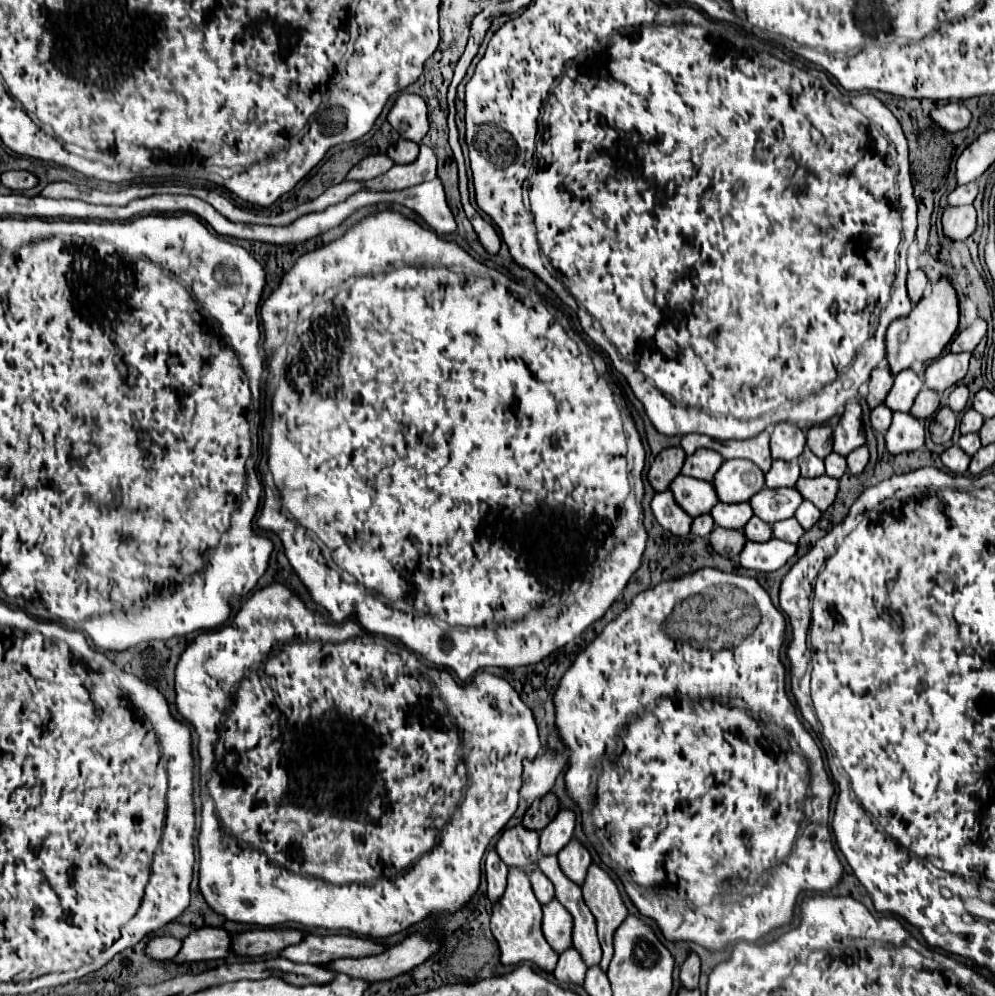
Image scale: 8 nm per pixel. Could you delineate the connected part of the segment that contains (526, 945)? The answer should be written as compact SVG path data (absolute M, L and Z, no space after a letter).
M509 869L509 883L503 897L493 905L491 915L491 933L501 951L503 965L517 965L517 963L535 963L539 969L553 973L557 965L557 953L549 947L545 937L541 935L541 905L531 891L529 877L521 869Z

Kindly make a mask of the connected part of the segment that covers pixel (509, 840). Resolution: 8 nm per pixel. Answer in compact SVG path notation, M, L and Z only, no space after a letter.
M523 825L505 829L495 849L507 867L531 865L539 857L539 833L527 831Z

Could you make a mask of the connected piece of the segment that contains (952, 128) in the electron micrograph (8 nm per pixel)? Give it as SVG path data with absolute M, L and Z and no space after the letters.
M947 103L943 107L935 107L929 113L929 117L945 133L963 131L971 123L971 111L965 105L959 105L959 103Z

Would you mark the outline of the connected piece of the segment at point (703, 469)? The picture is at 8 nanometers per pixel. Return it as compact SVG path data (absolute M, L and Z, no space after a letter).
M699 449L699 451L695 451L695 455L689 455L685 459L681 475L711 481L721 465L723 465L723 459L719 453L715 453L711 449Z

